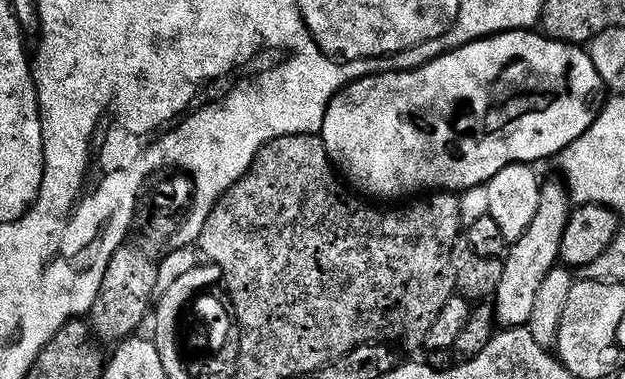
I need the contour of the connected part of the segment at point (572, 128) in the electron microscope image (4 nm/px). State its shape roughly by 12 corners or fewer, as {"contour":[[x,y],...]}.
{"contour":[[505,31],[350,83],[320,136],[373,201],[579,141],[584,46]]}

